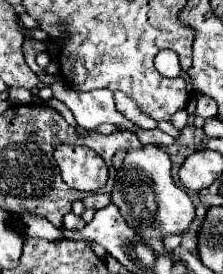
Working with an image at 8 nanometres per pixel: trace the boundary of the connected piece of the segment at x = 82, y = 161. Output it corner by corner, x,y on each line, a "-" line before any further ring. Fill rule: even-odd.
61,145
61,149
55,149
55,161
71,189
99,191
107,183
105,161
87,147

